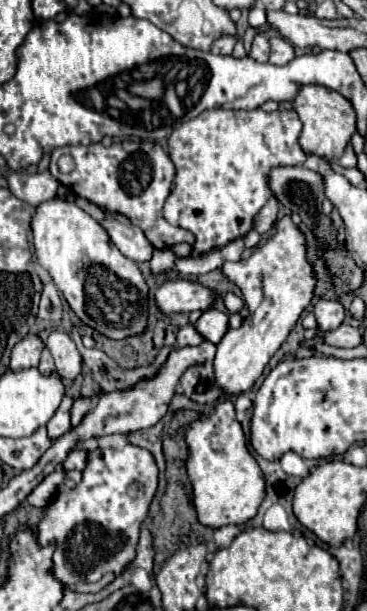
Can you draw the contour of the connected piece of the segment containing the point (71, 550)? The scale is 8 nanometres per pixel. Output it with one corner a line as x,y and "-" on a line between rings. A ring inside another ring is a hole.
126,444
124,448
96,448
88,454
88,462
86,462
86,468
84,468
84,476
82,476
82,482
68,490
68,492
60,492
52,502
50,506
46,508
46,516
40,520
38,524
38,540
40,544
48,544
48,542
56,542
58,548
54,552
54,572
56,572
56,578
70,590
76,590
76,592
98,592
102,590
106,584
110,584
136,556
136,544
138,544
138,534
140,534
140,524
142,520
146,518
146,512
148,512
148,506
150,506
150,500
154,496
158,488
158,468
156,468
156,462
152,458
152,454
144,448
138,448
138,446
132,446
132,444

